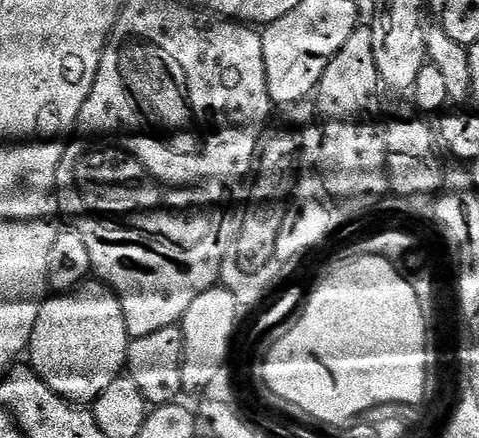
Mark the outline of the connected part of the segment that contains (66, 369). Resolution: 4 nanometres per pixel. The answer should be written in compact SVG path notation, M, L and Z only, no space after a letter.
M88 281L70 293L59 293L55 299L44 298L39 303L37 321L33 325L31 346L29 348L29 366L36 371L57 393L68 403L90 405L115 379L124 374L127 365L127 344L129 336L125 329L125 313L121 309L121 301L106 283Z

